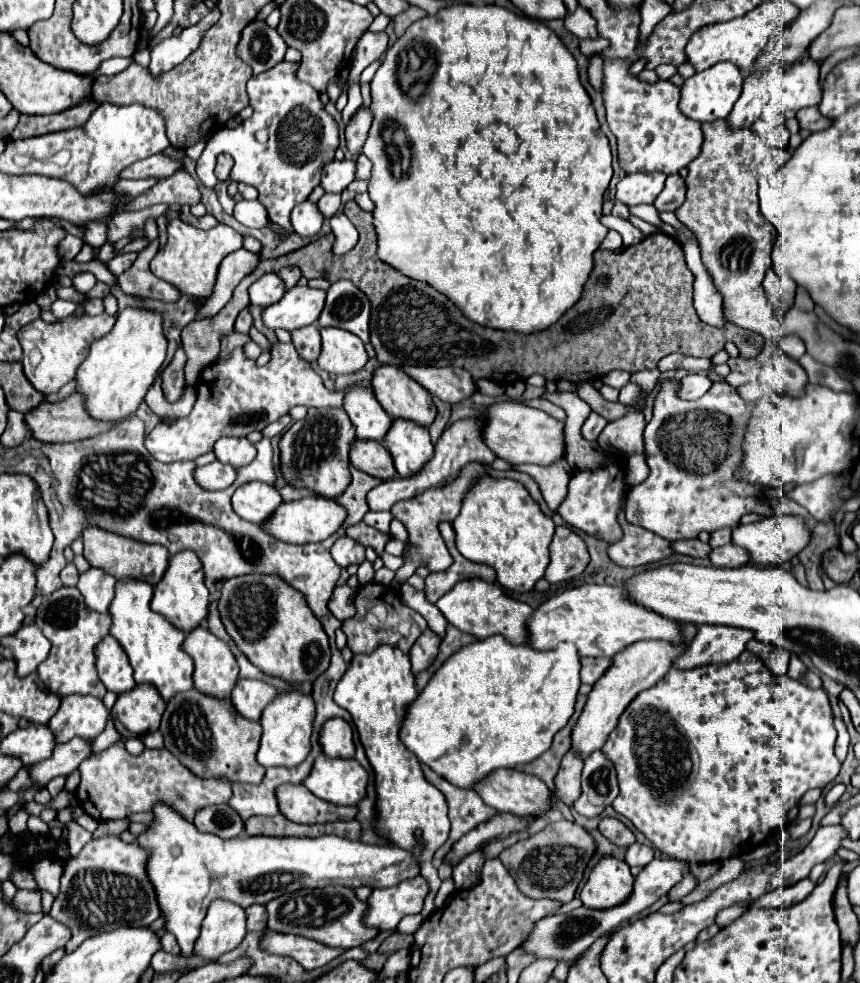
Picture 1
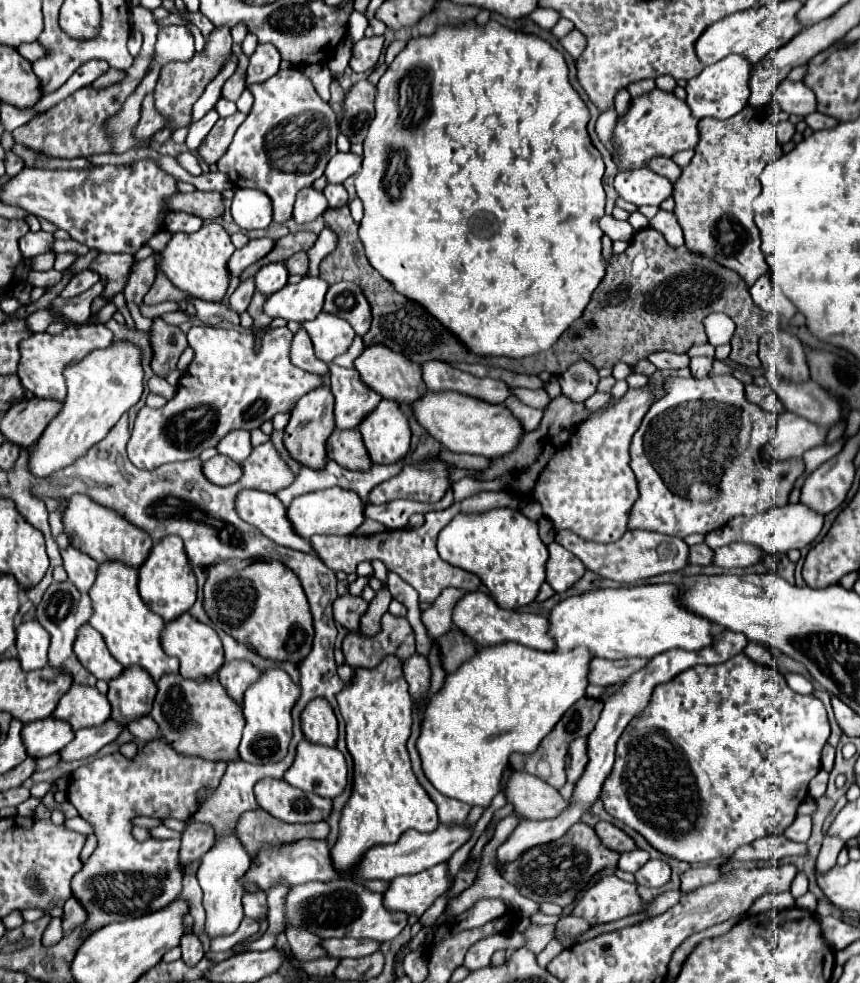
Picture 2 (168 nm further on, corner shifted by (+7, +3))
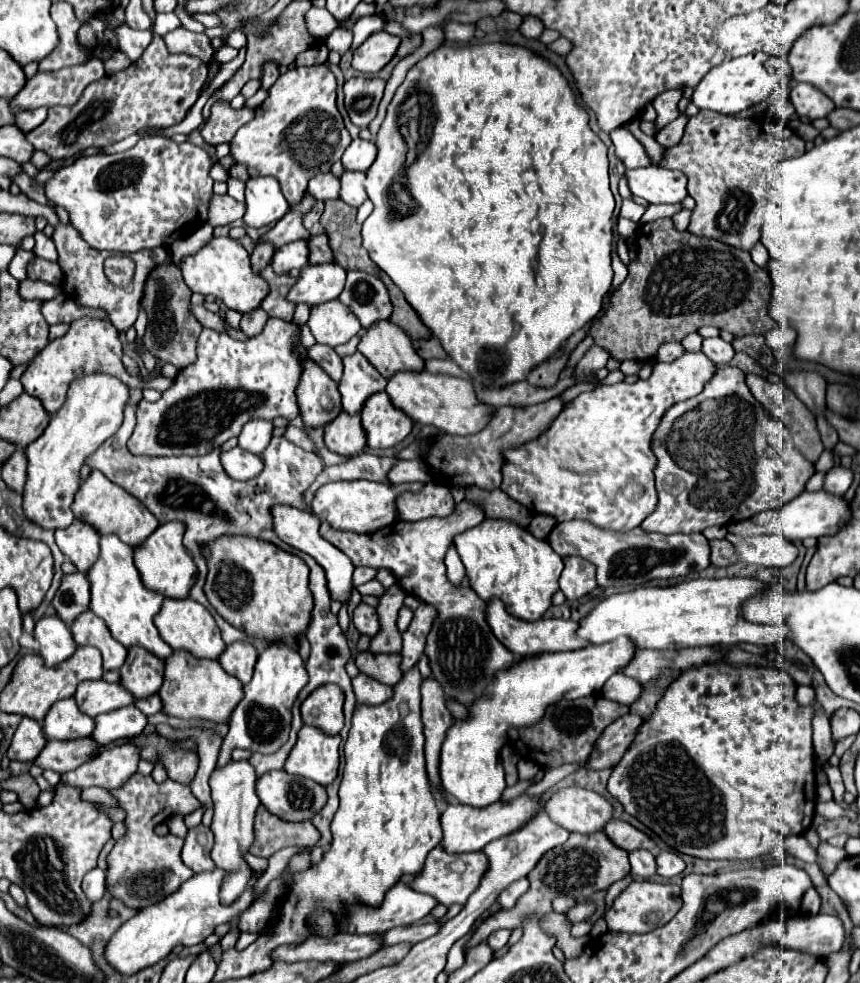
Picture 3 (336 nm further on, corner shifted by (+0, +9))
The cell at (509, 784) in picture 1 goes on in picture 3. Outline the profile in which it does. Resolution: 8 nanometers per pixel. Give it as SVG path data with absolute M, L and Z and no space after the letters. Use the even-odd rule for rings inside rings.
M565 787L551 793L543 811L557 825L577 833L595 833L611 819L611 805L607 799L581 787Z

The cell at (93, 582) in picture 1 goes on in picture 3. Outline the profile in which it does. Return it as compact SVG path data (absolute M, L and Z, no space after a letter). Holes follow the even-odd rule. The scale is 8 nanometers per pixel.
M73 521L73 525L69 525L67 529L57 529L55 541L63 555L73 561L73 565L81 573L87 573L89 567L97 561L99 535L91 525L83 521Z

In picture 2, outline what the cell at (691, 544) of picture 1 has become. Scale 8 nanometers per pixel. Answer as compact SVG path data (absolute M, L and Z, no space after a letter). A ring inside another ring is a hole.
M706 543L690 547L690 563L694 565L702 565L702 567L712 565L712 557L714 557L714 551Z

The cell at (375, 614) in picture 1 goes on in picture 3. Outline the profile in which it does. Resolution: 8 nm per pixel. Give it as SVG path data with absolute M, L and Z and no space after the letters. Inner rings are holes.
M361 651L361 653L355 653L355 663L361 673L385 685L393 685L401 679L401 653Z

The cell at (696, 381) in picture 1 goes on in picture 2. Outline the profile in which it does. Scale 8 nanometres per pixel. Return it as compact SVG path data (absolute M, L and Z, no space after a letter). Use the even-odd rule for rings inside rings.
M694 357L694 359L690 361L692 375L694 375L694 377L698 377L698 379L706 377L706 375L710 373L710 369L712 369L712 363L714 363L714 359L712 359L712 357Z

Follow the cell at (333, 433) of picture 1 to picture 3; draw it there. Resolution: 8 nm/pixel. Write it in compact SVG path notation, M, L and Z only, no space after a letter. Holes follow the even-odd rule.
M313 361L305 363L301 385L297 387L297 403L305 427L325 427L343 411L337 381Z

